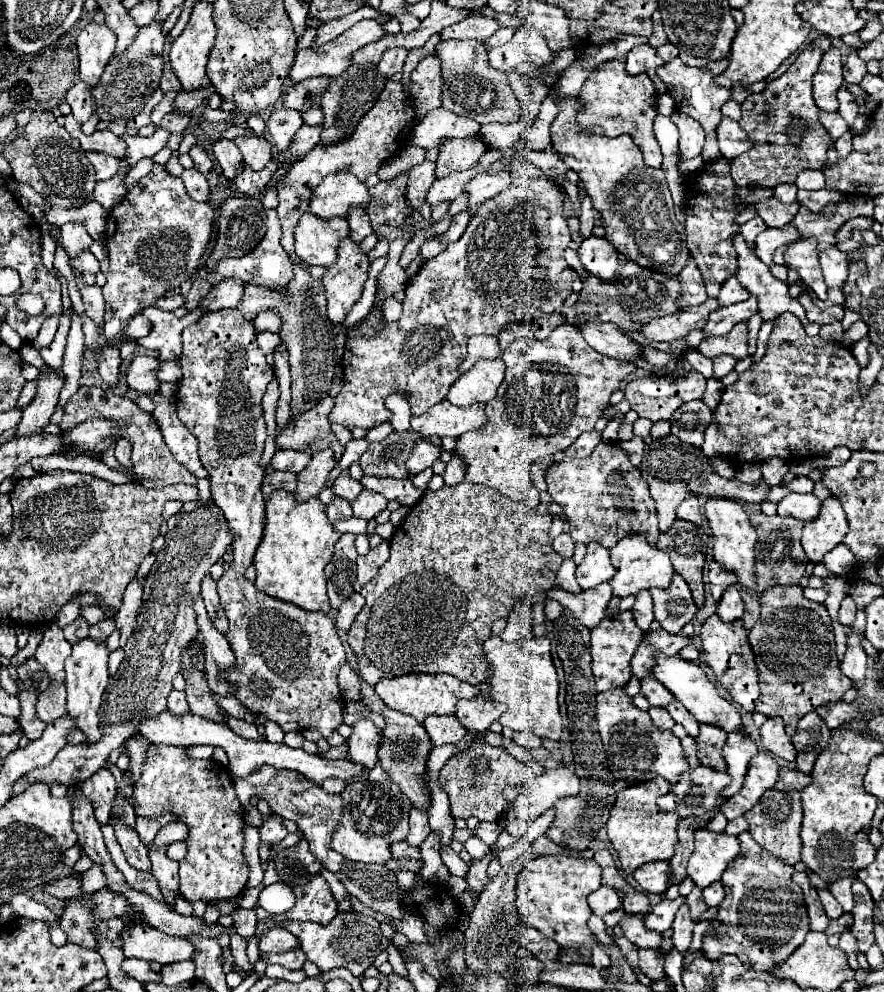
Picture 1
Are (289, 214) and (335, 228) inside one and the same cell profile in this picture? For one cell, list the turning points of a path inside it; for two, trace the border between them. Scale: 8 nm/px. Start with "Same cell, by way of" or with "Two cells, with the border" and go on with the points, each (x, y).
Two cells, with the border (309, 211), (301, 216), (301, 219), (295, 226), (295, 252), (297, 256), (301, 257), (309, 265)

